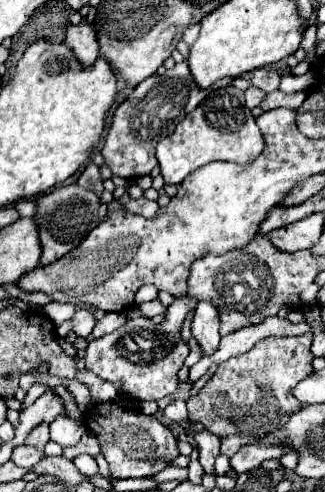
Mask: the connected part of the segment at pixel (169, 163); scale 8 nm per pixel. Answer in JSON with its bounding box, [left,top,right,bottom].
[156,86,264,184]

